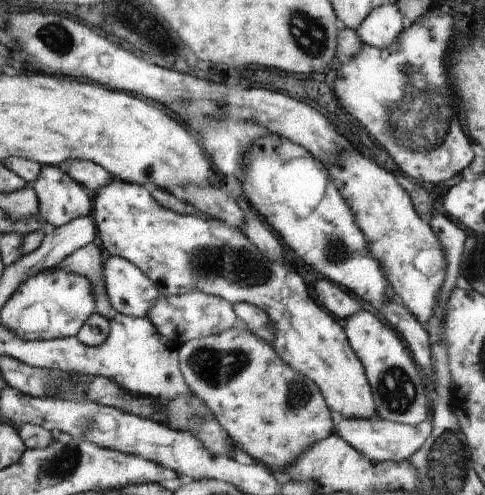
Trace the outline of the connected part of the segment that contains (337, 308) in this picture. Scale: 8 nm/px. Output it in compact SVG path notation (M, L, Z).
M326 279L316 282L315 288L320 302L331 314L335 314L342 320L346 320L362 310L360 302L352 298L350 294L340 285Z

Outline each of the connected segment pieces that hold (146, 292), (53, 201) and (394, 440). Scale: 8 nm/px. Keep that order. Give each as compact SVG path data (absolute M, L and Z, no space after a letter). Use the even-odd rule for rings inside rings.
M106 256L103 277L114 312L146 318L162 296L152 280L124 257Z
M41 165L40 174L31 185L40 204L38 216L48 224L49 228L62 227L72 219L88 216L92 210L92 200L84 192L84 187L80 186L68 172L60 170L59 166Z
M338 419L336 423L338 436L343 437L349 445L363 453L370 460L377 462L394 461L400 462L409 458L426 442L431 433L430 420L425 420L416 426L395 423L384 419Z

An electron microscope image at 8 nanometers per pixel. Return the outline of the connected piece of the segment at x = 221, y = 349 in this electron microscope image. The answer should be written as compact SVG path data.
M242 324L219 335L190 339L179 345L179 364L182 366L183 379L191 387L192 394L214 414L235 446L259 464L283 470L304 452L304 448L332 435L334 424L330 420L330 408L319 385L293 369L272 345Z

